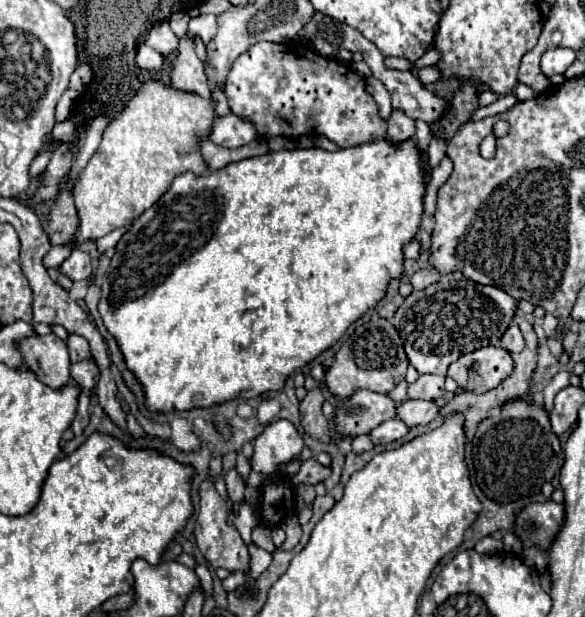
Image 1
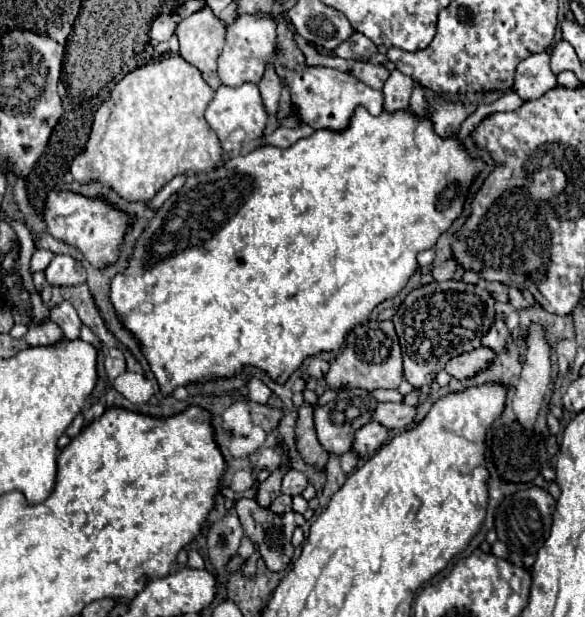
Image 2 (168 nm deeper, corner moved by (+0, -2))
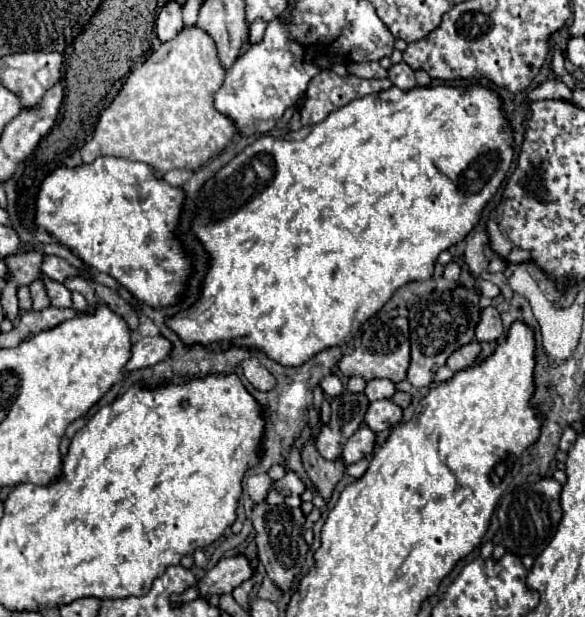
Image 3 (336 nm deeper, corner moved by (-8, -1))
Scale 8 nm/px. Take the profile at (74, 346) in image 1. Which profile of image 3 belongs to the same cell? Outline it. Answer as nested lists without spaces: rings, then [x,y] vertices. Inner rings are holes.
[[[45,278],[45,286],[47,286],[47,294],[49,294],[49,300],[51,300],[53,306],[57,306],[57,308],[73,308],[71,292],[63,284],[51,282],[49,278]]]

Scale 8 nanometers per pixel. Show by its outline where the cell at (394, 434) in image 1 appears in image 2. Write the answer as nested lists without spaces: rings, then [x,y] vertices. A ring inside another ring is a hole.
[[[371,421],[355,433],[355,443],[353,443],[351,451],[355,451],[361,459],[367,455],[373,455],[385,443],[387,435],[389,435],[389,431],[383,425],[379,425],[377,421]]]

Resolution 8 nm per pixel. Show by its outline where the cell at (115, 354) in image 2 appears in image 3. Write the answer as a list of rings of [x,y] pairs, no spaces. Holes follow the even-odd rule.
[[[161,336],[141,338],[131,348],[131,358],[125,364],[125,372],[133,372],[133,370],[155,366],[157,362],[161,362],[161,360],[165,360],[169,356],[169,350],[171,350],[169,340],[165,340]]]

